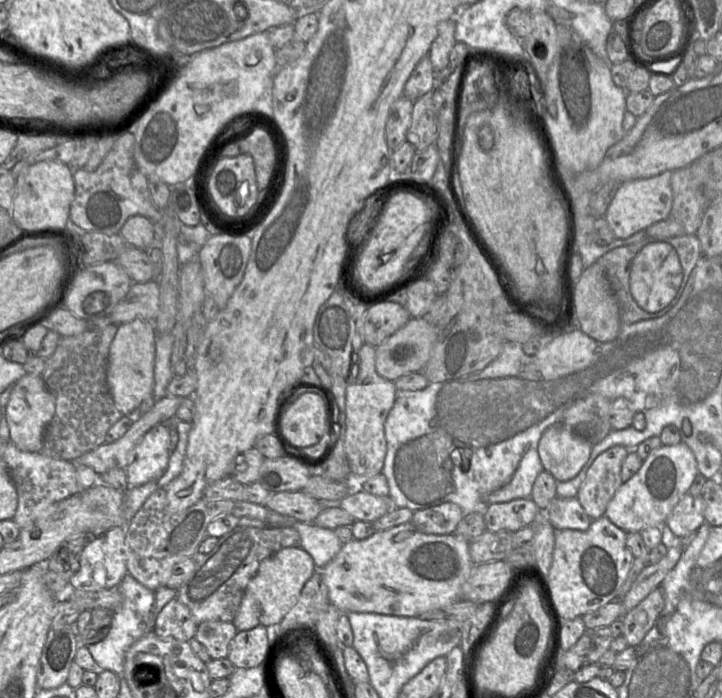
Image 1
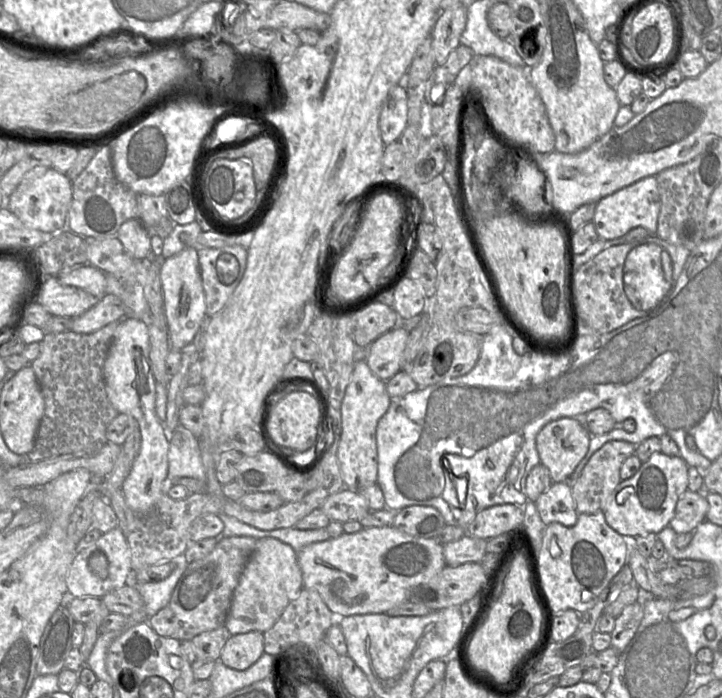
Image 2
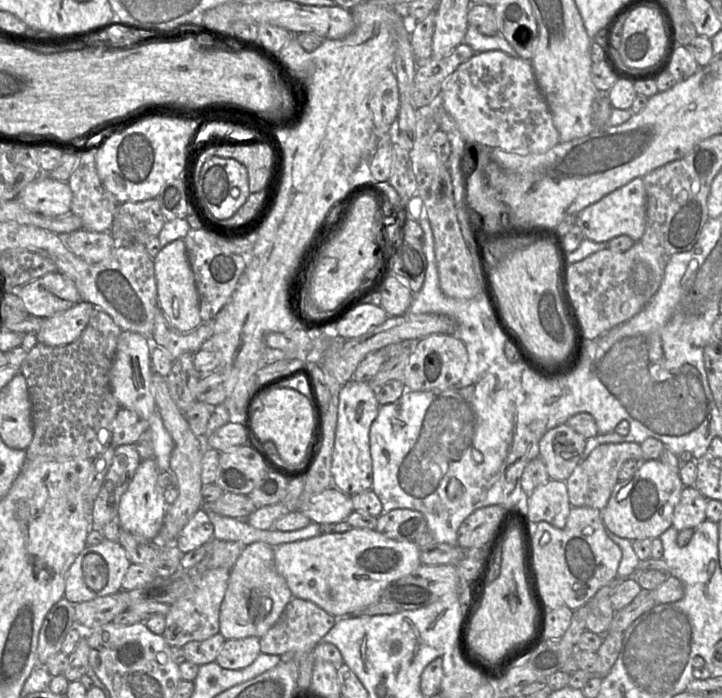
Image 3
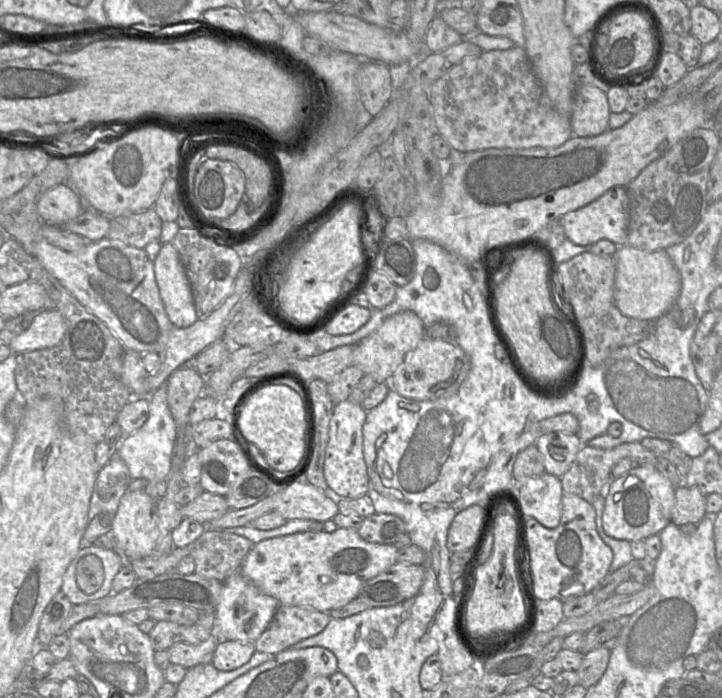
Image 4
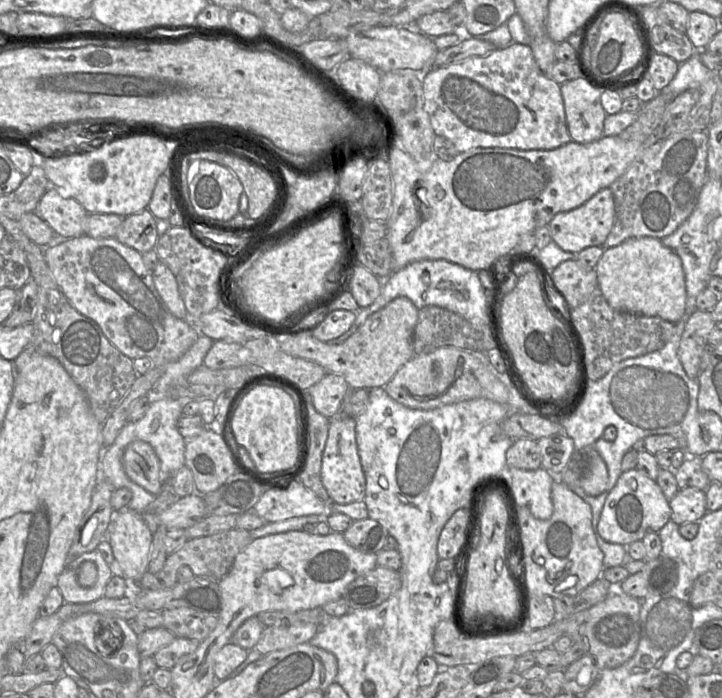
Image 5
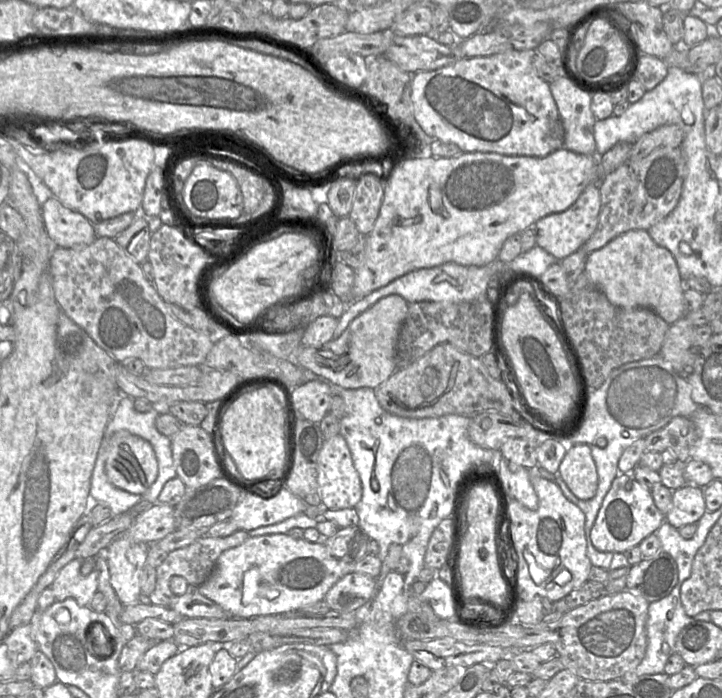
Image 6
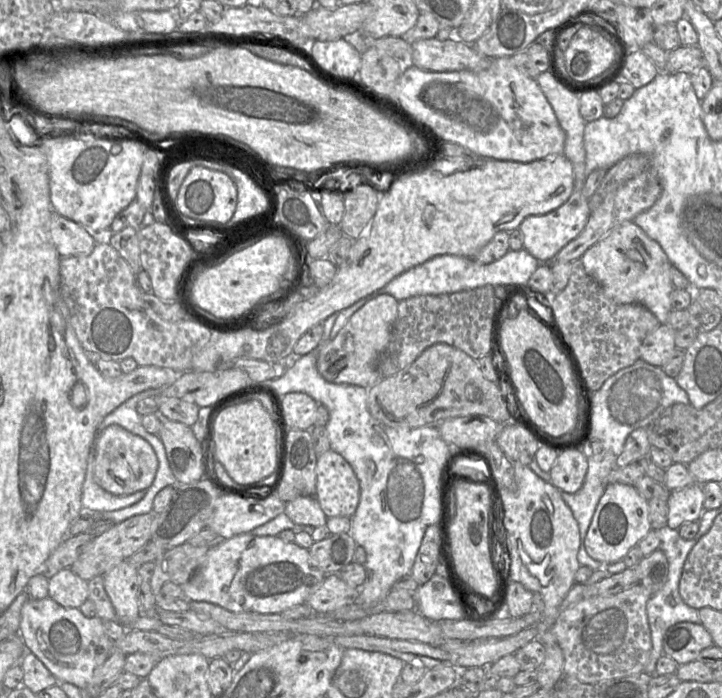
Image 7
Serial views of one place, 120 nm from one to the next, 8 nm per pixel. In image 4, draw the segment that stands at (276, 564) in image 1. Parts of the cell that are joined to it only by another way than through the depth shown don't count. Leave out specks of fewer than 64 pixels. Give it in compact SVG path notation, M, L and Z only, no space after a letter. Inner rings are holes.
M234 572L223 582L219 603L216 607L216 634L220 640L255 642L272 621L279 601L259 590L241 573Z

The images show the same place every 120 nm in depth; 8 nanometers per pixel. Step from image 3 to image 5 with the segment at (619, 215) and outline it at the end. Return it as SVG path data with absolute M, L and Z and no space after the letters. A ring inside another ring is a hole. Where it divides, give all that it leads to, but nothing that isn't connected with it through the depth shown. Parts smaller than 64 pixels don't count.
M610 188L597 192L583 205L556 214L547 225L551 239L562 250L577 254L592 246L602 246L611 232L615 222L615 203Z

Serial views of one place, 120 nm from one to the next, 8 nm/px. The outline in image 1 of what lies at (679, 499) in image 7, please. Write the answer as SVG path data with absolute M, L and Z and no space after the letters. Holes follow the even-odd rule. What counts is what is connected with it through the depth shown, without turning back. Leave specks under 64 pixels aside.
M687 493L667 517L665 525L679 540L689 540L705 523L704 510L702 496Z

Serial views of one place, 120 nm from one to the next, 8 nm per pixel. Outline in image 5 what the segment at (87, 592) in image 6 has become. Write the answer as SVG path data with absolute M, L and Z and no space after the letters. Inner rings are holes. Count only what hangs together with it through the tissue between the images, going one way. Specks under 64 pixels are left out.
M98 550L69 559L58 577L64 603L88 603L104 597L105 587L113 576L112 569Z

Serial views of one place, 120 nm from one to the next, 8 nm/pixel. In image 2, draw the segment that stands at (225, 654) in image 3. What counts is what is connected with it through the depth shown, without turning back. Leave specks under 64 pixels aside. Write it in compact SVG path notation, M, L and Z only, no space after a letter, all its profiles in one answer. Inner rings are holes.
M251 631L231 635L222 649L220 661L229 668L243 671L256 663L264 653L264 634Z

